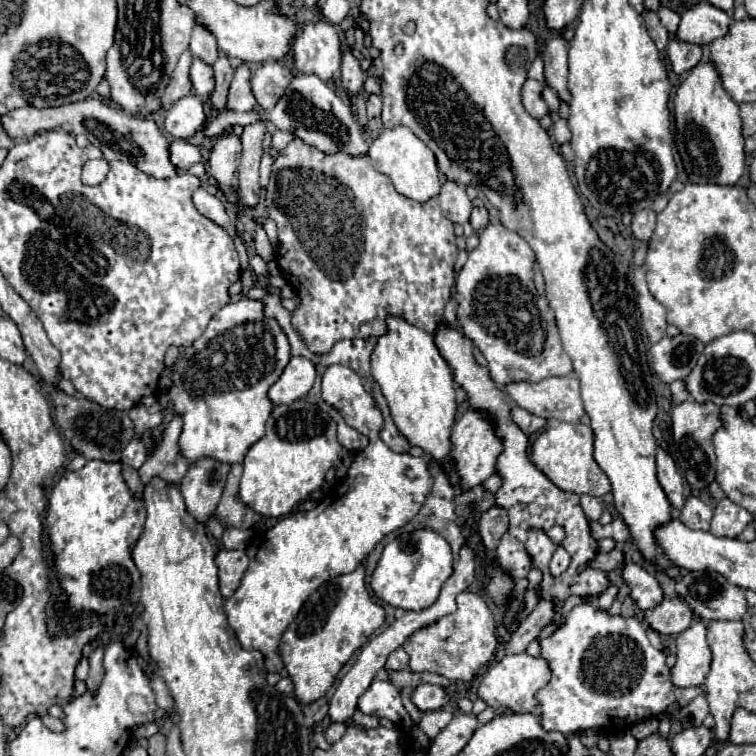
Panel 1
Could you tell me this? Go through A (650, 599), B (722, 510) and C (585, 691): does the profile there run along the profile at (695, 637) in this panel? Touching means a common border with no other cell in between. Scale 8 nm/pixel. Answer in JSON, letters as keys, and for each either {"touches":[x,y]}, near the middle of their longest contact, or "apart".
{"A":"apart","B":"apart","C":{"touches":[670,679]}}

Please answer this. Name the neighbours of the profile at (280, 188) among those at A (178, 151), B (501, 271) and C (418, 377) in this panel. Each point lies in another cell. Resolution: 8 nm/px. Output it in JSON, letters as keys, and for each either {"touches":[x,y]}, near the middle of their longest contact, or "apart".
{"A":"apart","B":{"touches":[454,284]},"C":{"touches":[406,321]}}

